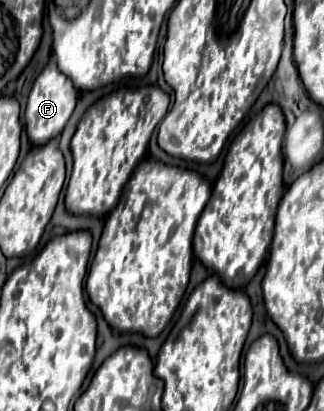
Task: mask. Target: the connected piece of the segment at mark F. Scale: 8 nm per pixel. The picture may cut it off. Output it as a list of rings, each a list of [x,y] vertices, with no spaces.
[[[51,58],[49,64],[43,68],[43,72],[37,76],[29,98],[27,98],[27,108],[25,108],[25,126],[27,126],[27,136],[33,140],[35,146],[41,146],[49,142],[51,138],[59,136],[65,122],[69,120],[75,102],[77,102],[79,90],[73,86],[73,82],[55,66],[55,60]]]

